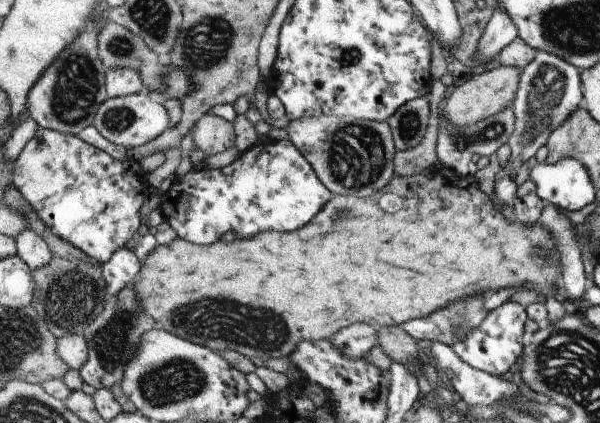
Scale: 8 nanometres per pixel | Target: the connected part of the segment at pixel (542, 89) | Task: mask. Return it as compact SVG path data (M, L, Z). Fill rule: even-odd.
M538 49L536 59L523 70L520 75L520 86L516 100L513 102L513 109L516 115L516 129L510 141L511 158L507 162L507 168L500 170L495 179L495 198L493 202L497 207L514 206L518 195L518 184L515 177L520 174L522 167L536 153L540 147L547 146L550 135L576 111L582 107L582 79L581 70L576 65L571 65L560 55L548 53Z

